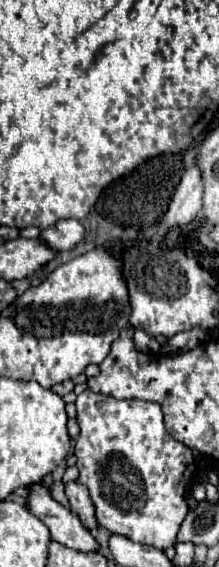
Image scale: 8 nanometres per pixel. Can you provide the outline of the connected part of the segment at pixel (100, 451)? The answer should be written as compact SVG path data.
M85 389L83 393L77 395L77 421L79 421L79 427L81 427L81 435L75 443L75 457L77 457L77 469L79 469L79 477L77 477L77 483L85 485L89 489L89 495L91 495L91 501L97 509L97 521L101 527L109 529L111 533L119 533L119 535L125 535L137 543L145 543L145 545L151 545L155 549L167 549L167 547L173 547L175 545L175 535L187 515L187 491L193 483L193 471L189 467L189 463L193 463L193 453L187 445L175 441L167 429L165 429L165 423L163 423L163 411L161 411L161 405L157 403L151 403L151 401L139 401L139 399L129 399L129 401L119 401L111 395L101 395L101 393L93 393L89 389Z

